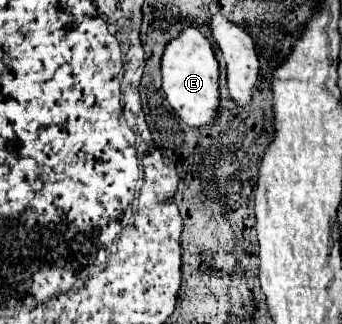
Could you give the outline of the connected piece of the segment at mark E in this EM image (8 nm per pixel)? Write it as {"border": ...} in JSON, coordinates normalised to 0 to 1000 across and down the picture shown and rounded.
{"border":[[[570,77],[535,83],[535,96],[482,139],[471,170],[471,231],[494,324],[547,386],[582,398],[623,380],[640,330],[640,194],[611,120]]]}

